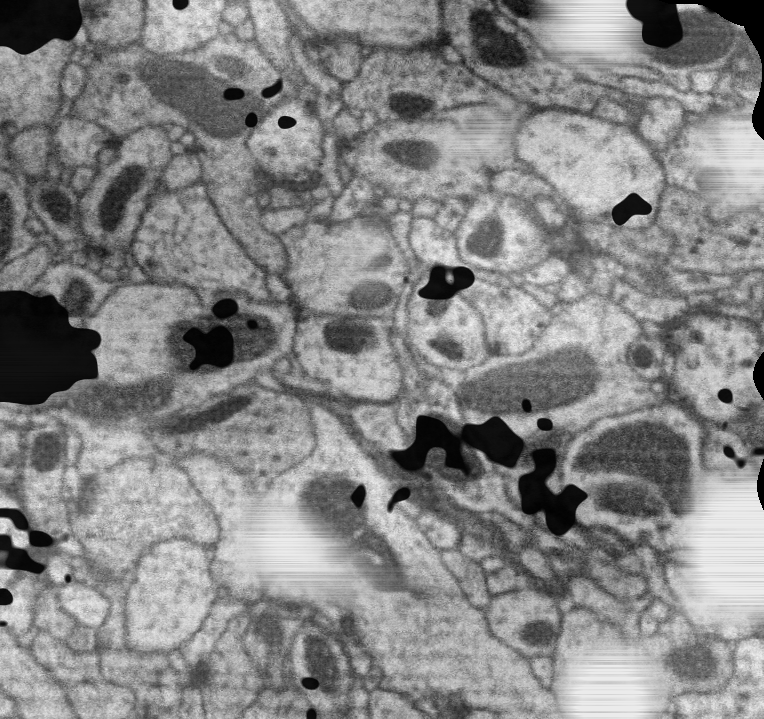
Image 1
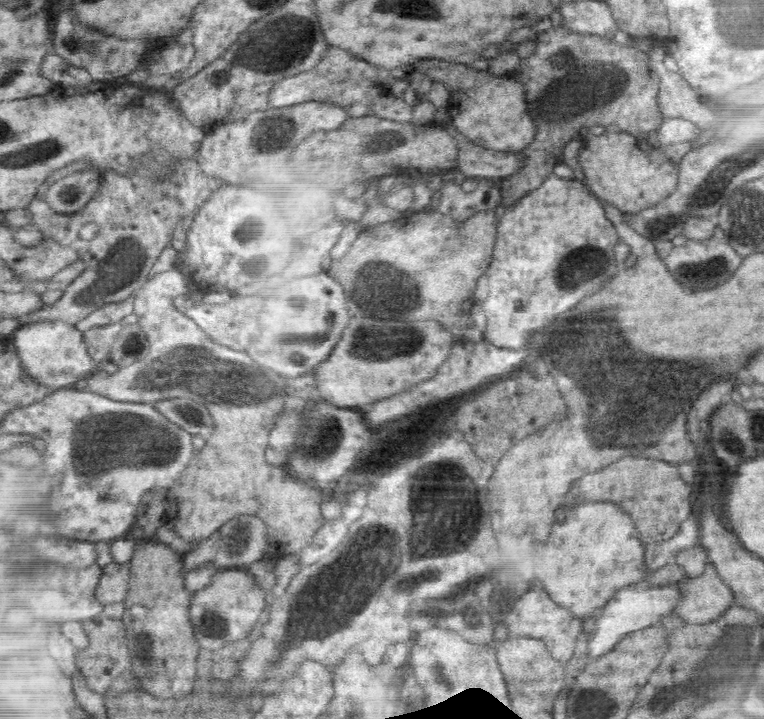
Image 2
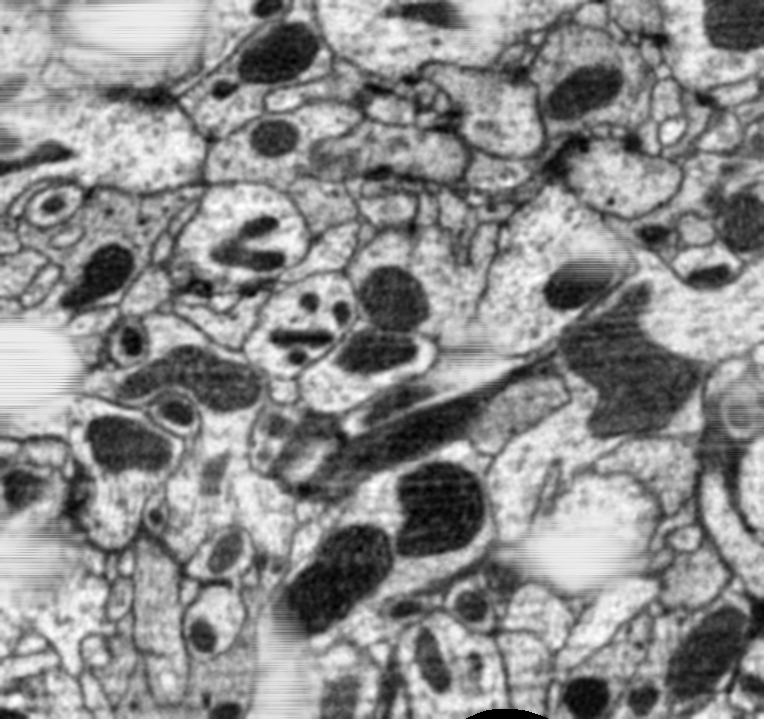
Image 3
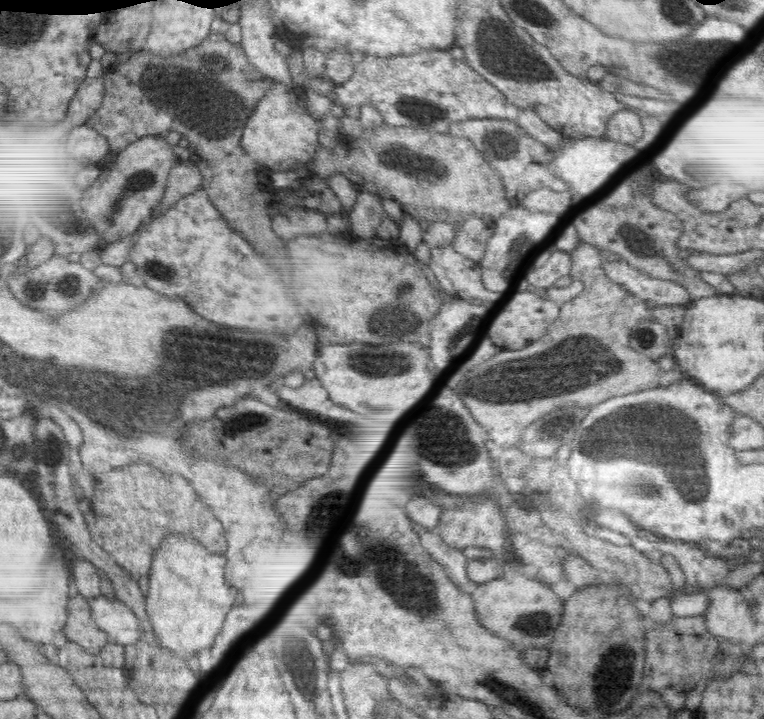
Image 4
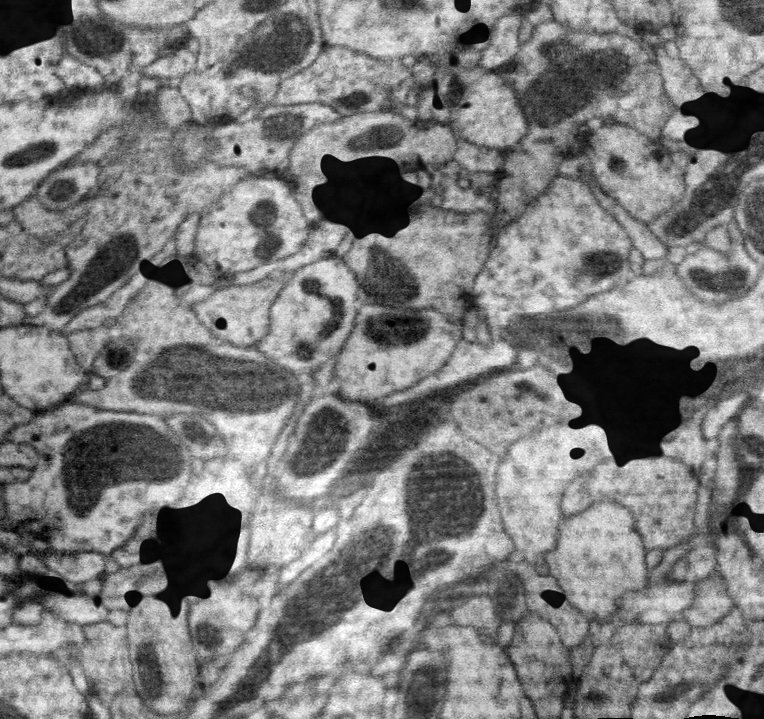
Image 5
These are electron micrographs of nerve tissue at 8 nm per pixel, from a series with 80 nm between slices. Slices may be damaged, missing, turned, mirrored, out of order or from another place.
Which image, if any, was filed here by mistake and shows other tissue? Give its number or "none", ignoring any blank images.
none

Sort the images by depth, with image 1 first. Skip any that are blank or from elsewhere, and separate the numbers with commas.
1, 4, 5, 2, 3

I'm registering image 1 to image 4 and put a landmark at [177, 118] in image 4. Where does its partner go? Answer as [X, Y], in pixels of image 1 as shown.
[176, 111]

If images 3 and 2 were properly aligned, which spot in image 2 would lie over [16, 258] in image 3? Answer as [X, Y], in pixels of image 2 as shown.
[39, 250]

